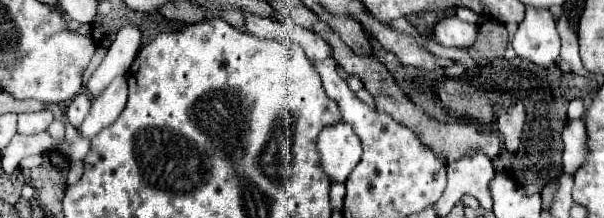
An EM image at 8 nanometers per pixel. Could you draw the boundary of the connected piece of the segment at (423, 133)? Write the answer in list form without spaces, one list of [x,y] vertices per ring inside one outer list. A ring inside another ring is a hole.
[[[318,21],[314,25],[314,31],[334,47],[334,59],[336,63],[348,73],[348,75],[356,75],[362,79],[364,87],[368,93],[374,95],[376,99],[376,109],[378,111],[384,111],[384,113],[390,113],[398,123],[406,125],[408,129],[412,129],[420,141],[432,149],[436,149],[436,153],[440,155],[438,159],[444,161],[444,163],[454,163],[458,161],[460,157],[464,157],[466,153],[470,151],[482,151],[486,157],[490,157],[492,161],[500,157],[500,139],[492,133],[482,133],[482,131],[476,131],[476,125],[470,125],[470,123],[440,123],[440,121],[434,121],[432,117],[428,117],[426,113],[422,113],[416,105],[412,105],[406,95],[402,93],[402,89],[396,85],[394,77],[388,73],[388,69],[376,59],[376,57],[360,57],[360,55],[354,55],[354,51],[338,37],[338,33],[334,33],[324,21]]]

